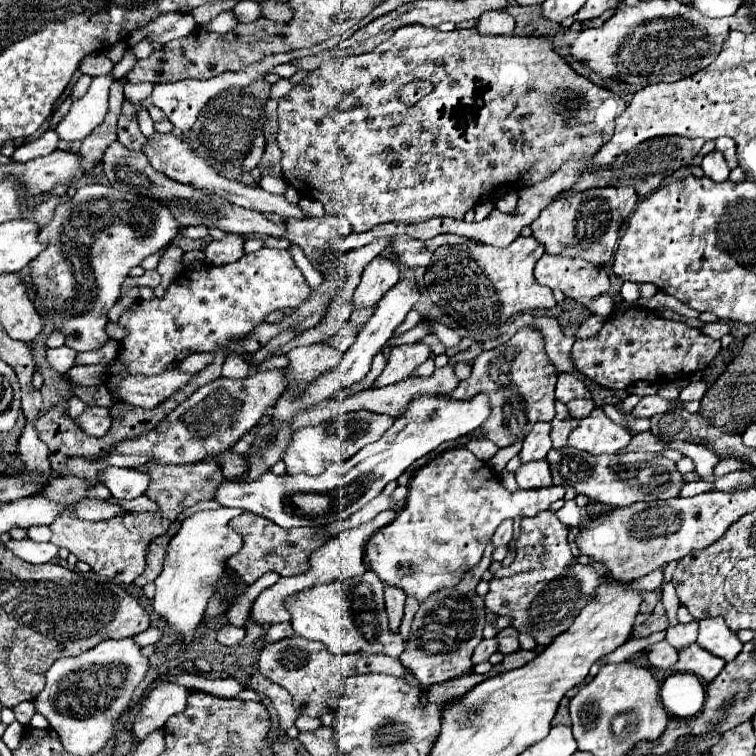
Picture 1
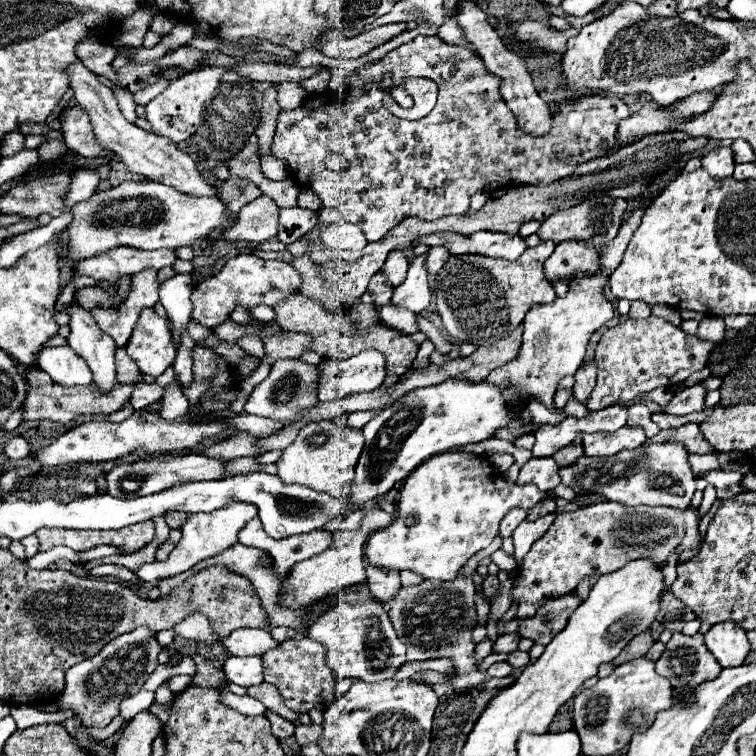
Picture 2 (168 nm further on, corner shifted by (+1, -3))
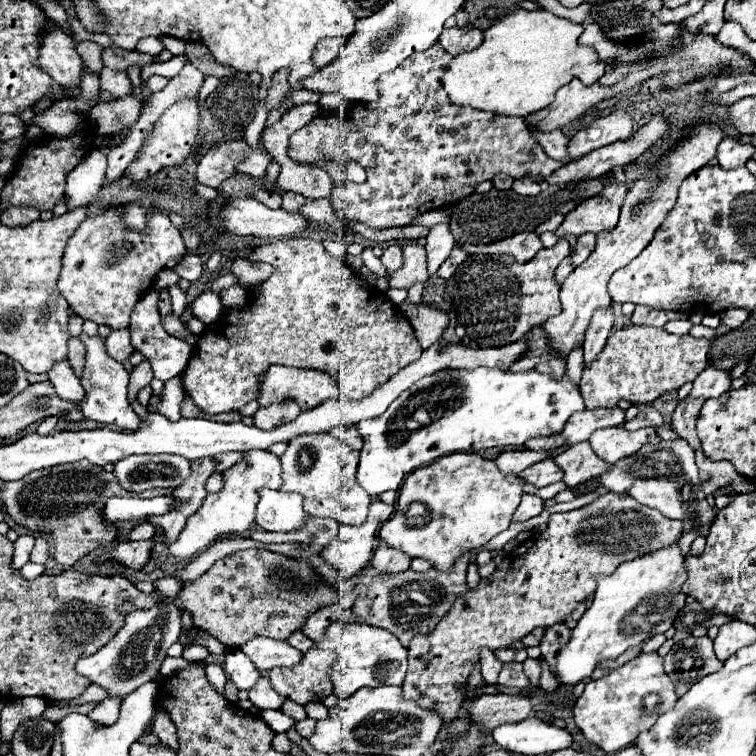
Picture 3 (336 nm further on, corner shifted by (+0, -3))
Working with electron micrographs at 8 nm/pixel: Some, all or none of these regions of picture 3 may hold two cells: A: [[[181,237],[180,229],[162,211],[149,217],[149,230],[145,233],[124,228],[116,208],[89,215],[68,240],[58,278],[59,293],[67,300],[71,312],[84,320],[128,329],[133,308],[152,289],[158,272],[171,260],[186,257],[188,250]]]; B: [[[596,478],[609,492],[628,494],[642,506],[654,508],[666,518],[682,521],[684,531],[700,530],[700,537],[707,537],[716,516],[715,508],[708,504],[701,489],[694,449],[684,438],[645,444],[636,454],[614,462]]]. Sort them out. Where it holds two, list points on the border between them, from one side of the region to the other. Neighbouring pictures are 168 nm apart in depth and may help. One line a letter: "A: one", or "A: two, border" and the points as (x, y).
A: one
B: one

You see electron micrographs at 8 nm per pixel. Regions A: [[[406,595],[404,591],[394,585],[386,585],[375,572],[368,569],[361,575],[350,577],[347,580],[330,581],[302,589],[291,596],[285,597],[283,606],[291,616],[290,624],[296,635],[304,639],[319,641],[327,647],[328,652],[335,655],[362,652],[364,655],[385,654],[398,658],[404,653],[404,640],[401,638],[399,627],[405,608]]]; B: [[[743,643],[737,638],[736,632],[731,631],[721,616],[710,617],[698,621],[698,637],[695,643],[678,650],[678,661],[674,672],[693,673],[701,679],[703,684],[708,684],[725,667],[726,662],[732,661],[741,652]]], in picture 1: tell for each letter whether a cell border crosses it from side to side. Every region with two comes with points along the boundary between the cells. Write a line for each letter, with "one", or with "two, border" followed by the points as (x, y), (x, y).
A: two, border (384, 584), (383, 600), (387, 625), (391, 632), (397, 633)
B: two, border (695, 642), (705, 650), (719, 656), (725, 662)

